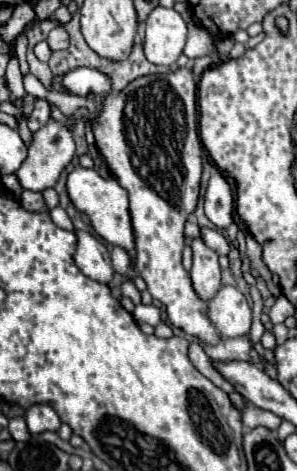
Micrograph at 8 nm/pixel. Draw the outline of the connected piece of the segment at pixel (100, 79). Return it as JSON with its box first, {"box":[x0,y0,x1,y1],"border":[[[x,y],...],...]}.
{"box":[61,68,111,96],"border":[[[75,68],[63,74],[61,80],[67,94],[73,96],[87,96],[87,94],[107,94],[111,90],[109,76],[95,68]]]}

